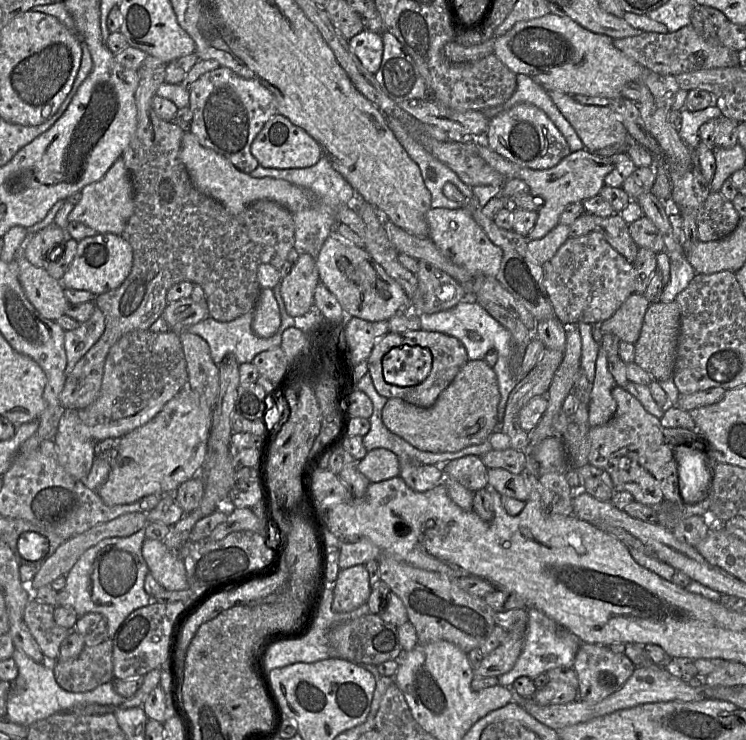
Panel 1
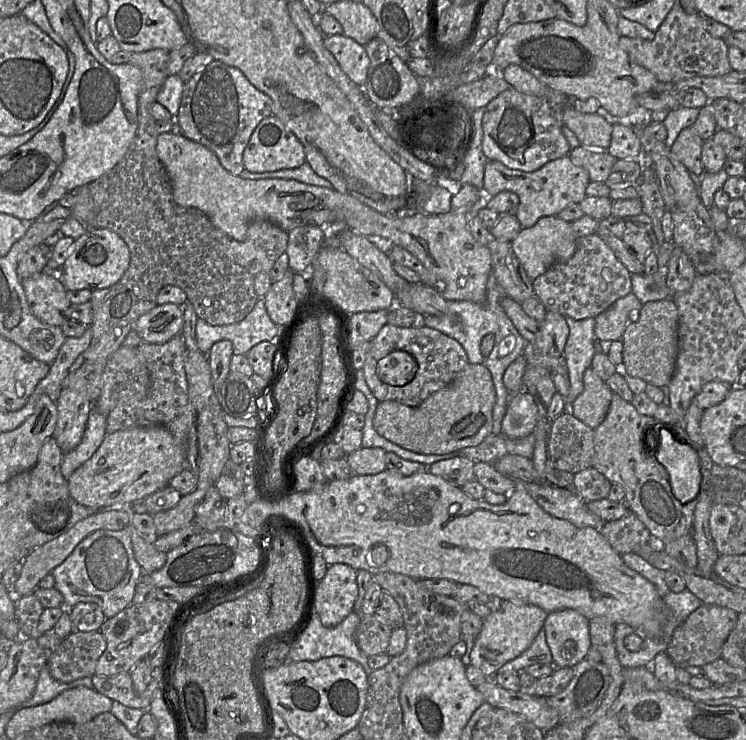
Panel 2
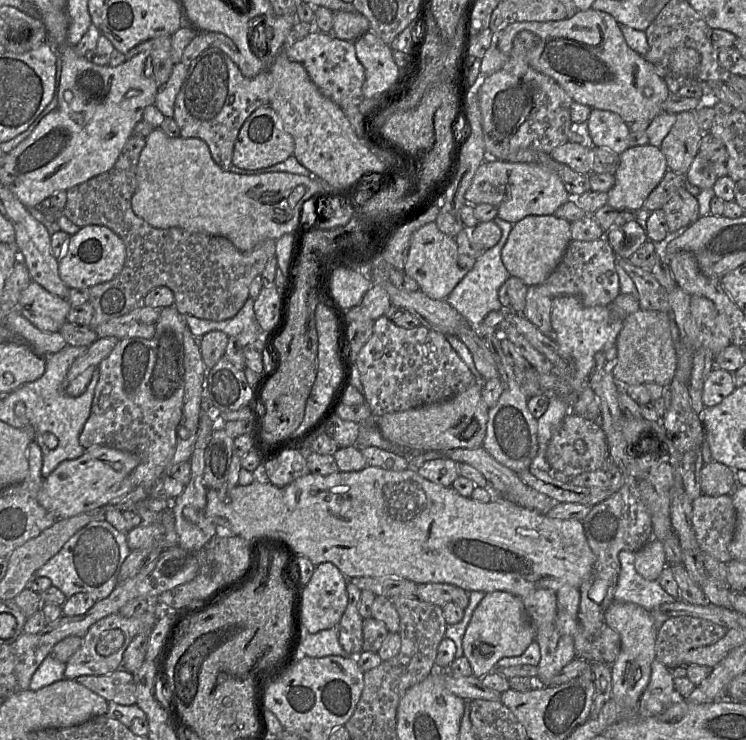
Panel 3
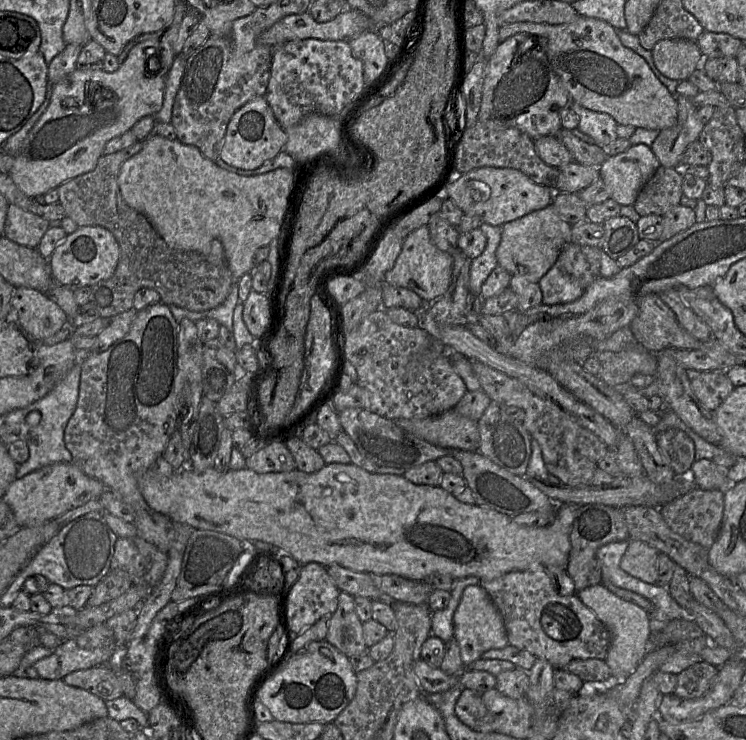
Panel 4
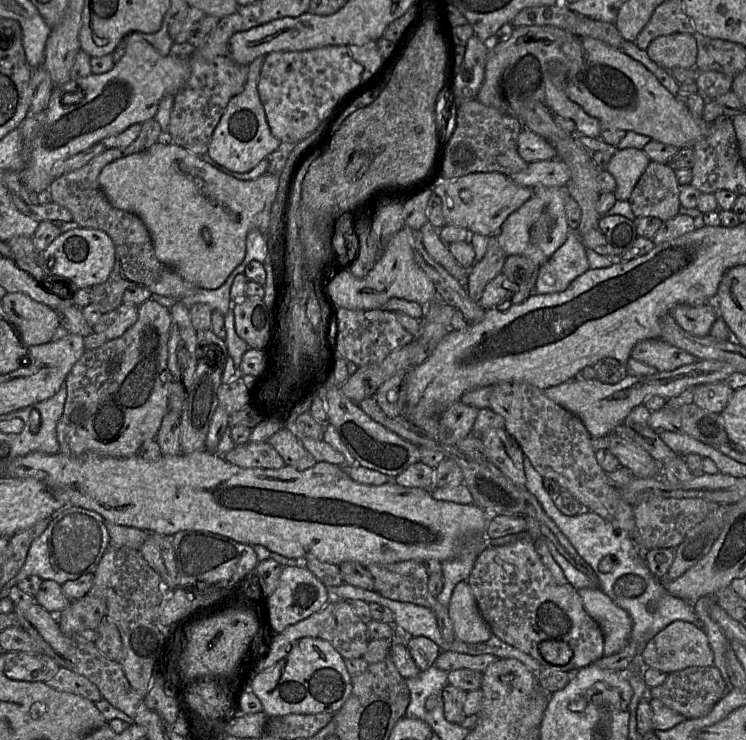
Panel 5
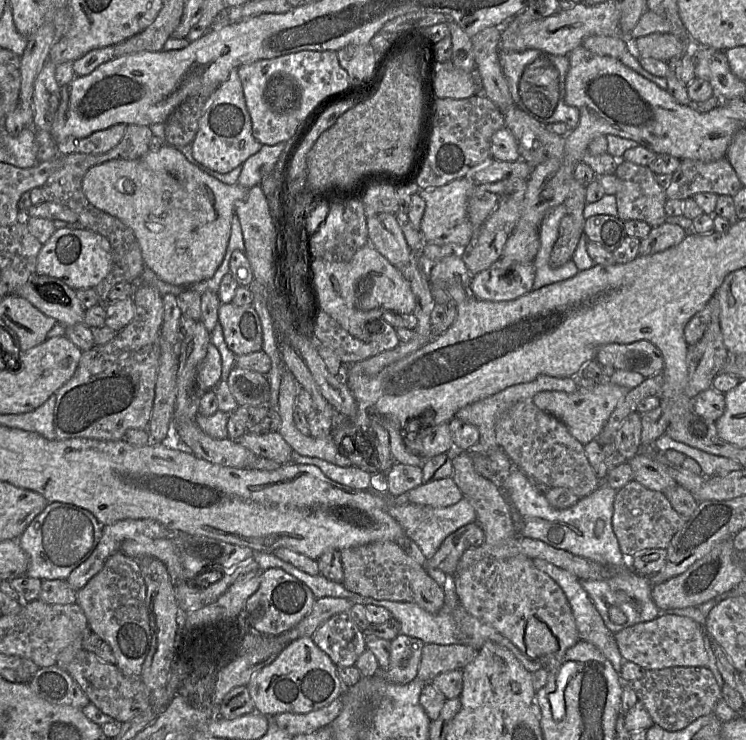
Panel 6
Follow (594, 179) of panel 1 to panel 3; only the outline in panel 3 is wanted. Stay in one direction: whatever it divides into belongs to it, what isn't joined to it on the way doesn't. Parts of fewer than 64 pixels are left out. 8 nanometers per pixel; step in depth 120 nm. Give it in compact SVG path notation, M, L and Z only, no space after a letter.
M497 159L485 160L479 166L465 193L466 203L473 206L491 204L497 208L497 217L511 224L527 216L554 215L571 198L560 177L550 169L535 163L509 163Z

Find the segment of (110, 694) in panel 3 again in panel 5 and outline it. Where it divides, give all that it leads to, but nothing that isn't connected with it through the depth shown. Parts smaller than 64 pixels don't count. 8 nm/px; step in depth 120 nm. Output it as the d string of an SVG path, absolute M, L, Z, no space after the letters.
M60 668L54 677L45 681L45 684L57 691L79 695L93 703L102 699L101 693L94 683L67 668Z

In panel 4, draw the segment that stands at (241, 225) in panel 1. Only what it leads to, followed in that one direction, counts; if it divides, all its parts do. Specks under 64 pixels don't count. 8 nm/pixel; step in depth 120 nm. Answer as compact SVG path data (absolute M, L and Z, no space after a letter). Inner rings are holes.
M177 2L174 17L170 25L157 32L141 34L129 41L117 56L119 65L126 60L129 51L135 45L141 42L149 43L149 47L153 47L157 51L155 61L158 66L158 75L166 77L176 57L174 53L174 42L185 15L186 8L183 4ZM140 140L127 148L102 155L94 170L67 180L56 188L59 193L58 203L62 205L71 220L79 227L102 226L108 229L120 246L120 259L115 273L109 279L100 281L91 287L90 302L94 303L101 317L112 318L133 309L134 296L138 290L152 288L160 294L161 302L164 304L175 305L195 312L211 310L225 301L236 282L229 270L220 240L212 241L211 252L208 255L173 249L161 238L149 220L131 208L122 197L118 184L120 168L125 161L139 153L144 144L145 140Z

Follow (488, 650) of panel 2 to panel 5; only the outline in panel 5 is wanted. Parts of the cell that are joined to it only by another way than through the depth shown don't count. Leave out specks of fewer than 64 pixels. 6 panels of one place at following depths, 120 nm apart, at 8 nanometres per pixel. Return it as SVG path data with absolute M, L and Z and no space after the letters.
M460 581L453 589L448 613L455 637L463 642L480 643L489 640L493 635L479 611L467 581Z

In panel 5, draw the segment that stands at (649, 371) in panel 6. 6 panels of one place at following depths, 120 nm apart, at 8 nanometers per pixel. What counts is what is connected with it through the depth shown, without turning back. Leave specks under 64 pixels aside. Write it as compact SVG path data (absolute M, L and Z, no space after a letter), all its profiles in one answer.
M659 338L639 342L632 349L630 357L655 367L658 372L672 371L698 360L694 355Z

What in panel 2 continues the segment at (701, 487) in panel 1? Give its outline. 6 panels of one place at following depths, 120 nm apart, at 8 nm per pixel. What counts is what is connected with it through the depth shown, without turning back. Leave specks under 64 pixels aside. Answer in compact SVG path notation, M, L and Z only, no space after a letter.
M664 432L656 458L667 470L675 497L683 504L696 499L702 482L698 451L689 442Z

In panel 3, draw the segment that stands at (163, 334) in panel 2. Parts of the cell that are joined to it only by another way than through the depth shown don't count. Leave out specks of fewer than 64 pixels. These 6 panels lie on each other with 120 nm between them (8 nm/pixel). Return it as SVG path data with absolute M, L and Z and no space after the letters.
M145 306L127 315L102 323L94 331L98 337L111 336L119 340L134 337L149 339L155 334L161 309Z

